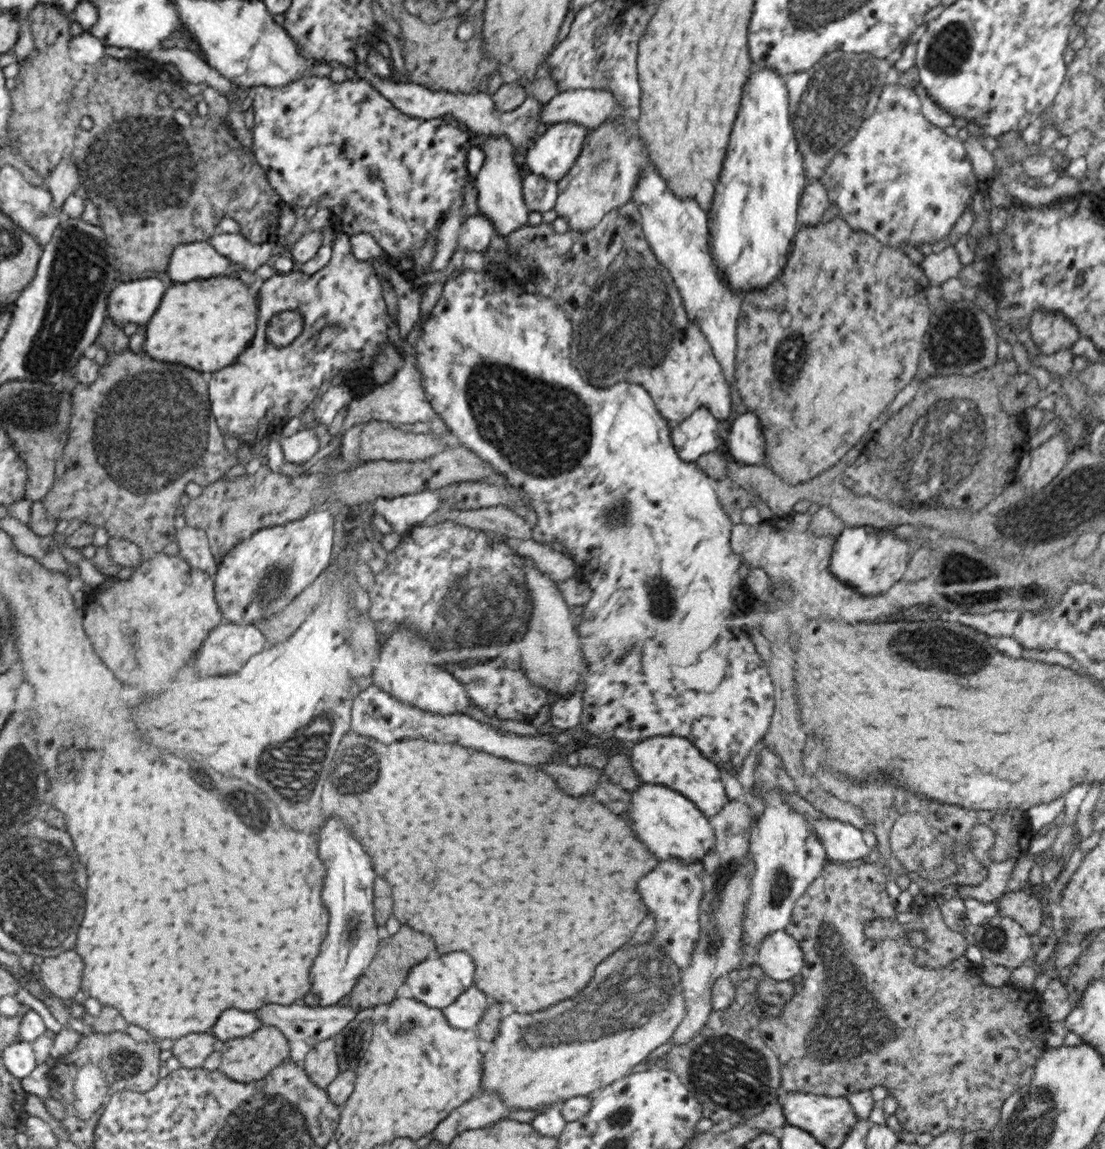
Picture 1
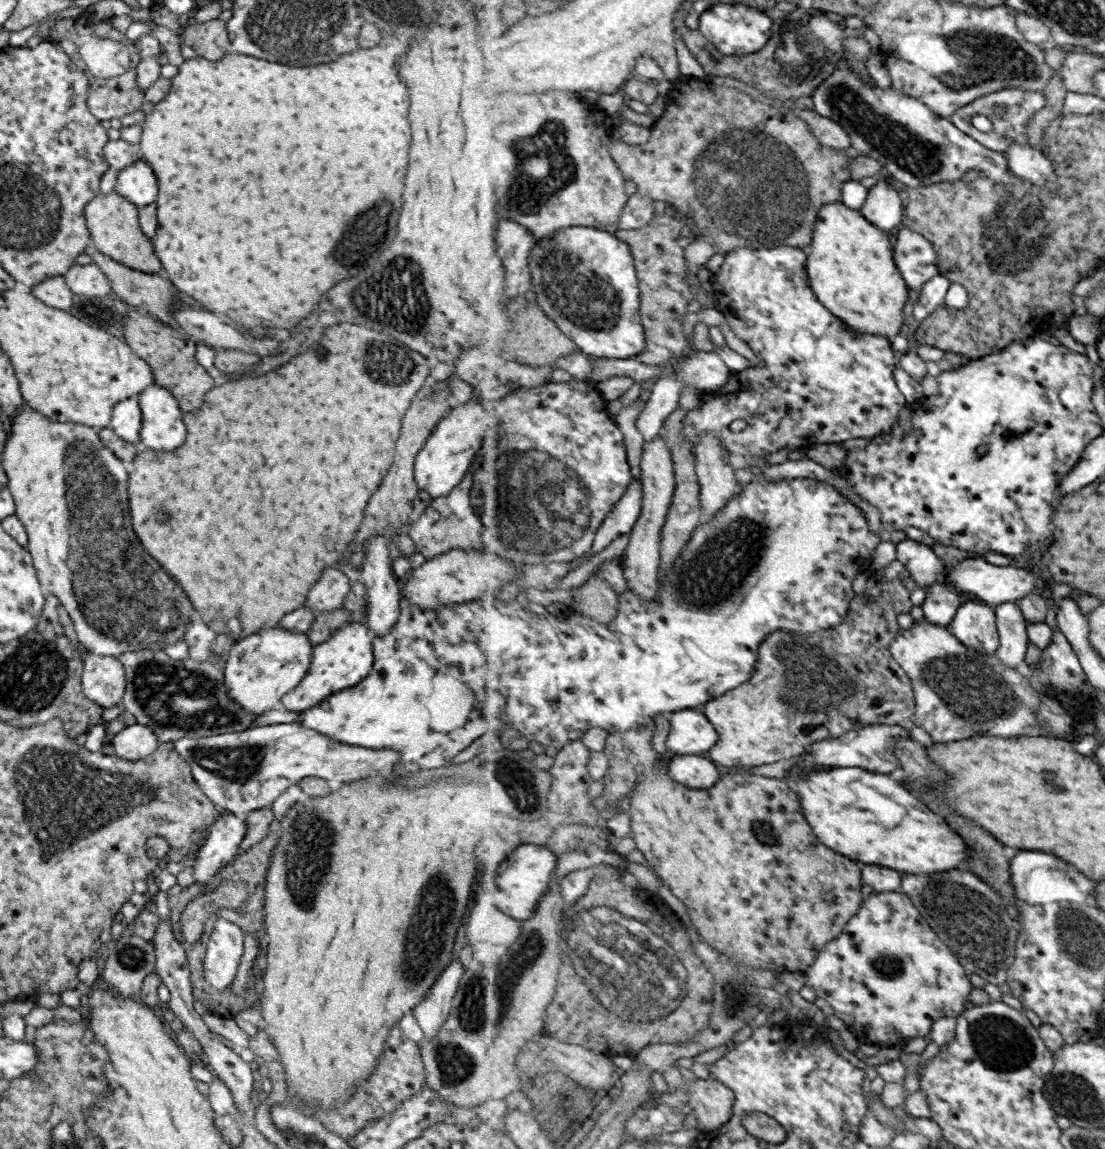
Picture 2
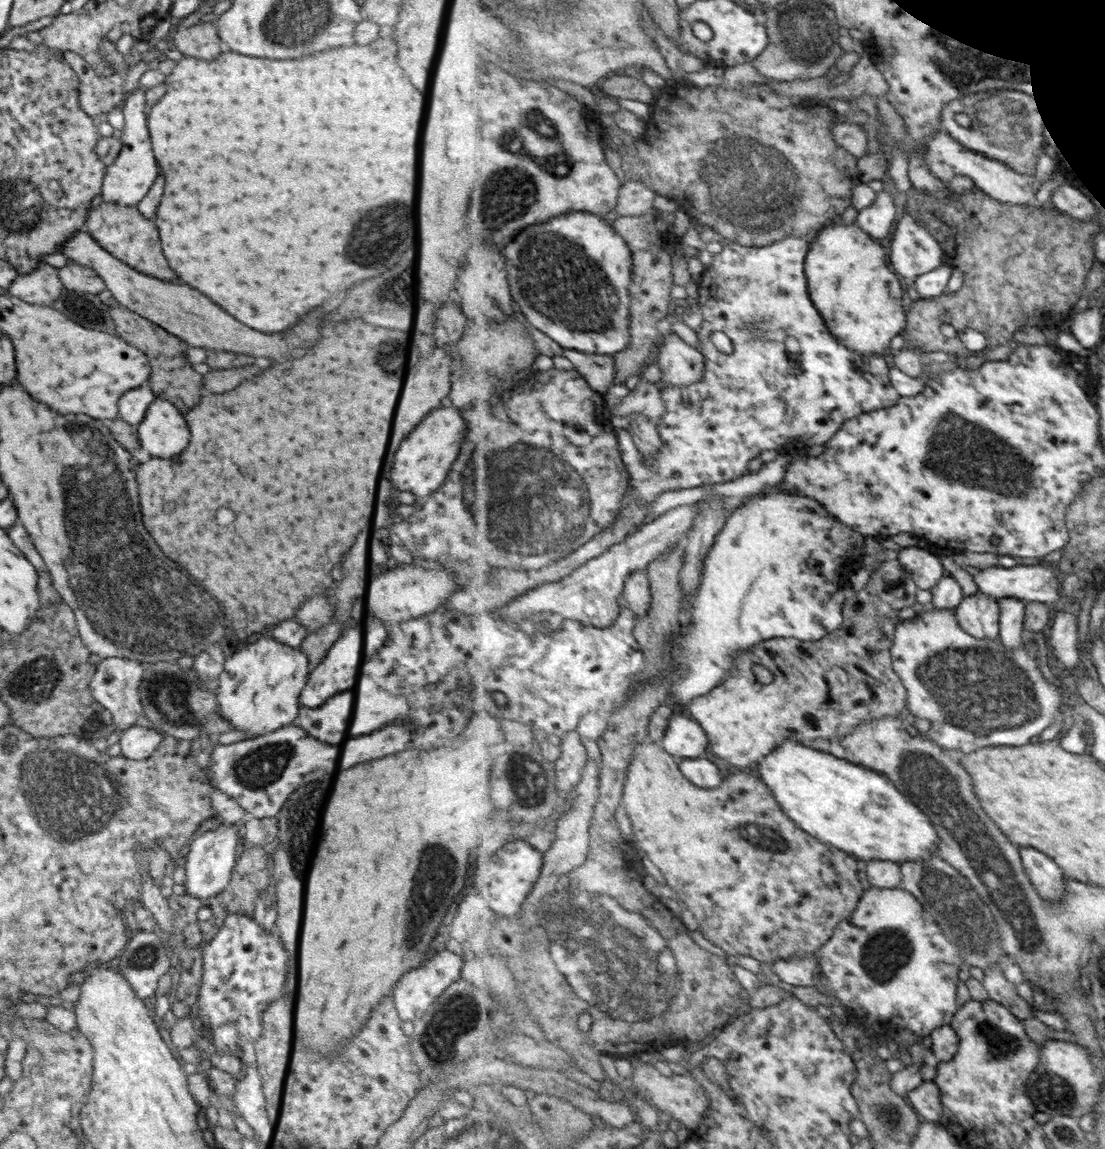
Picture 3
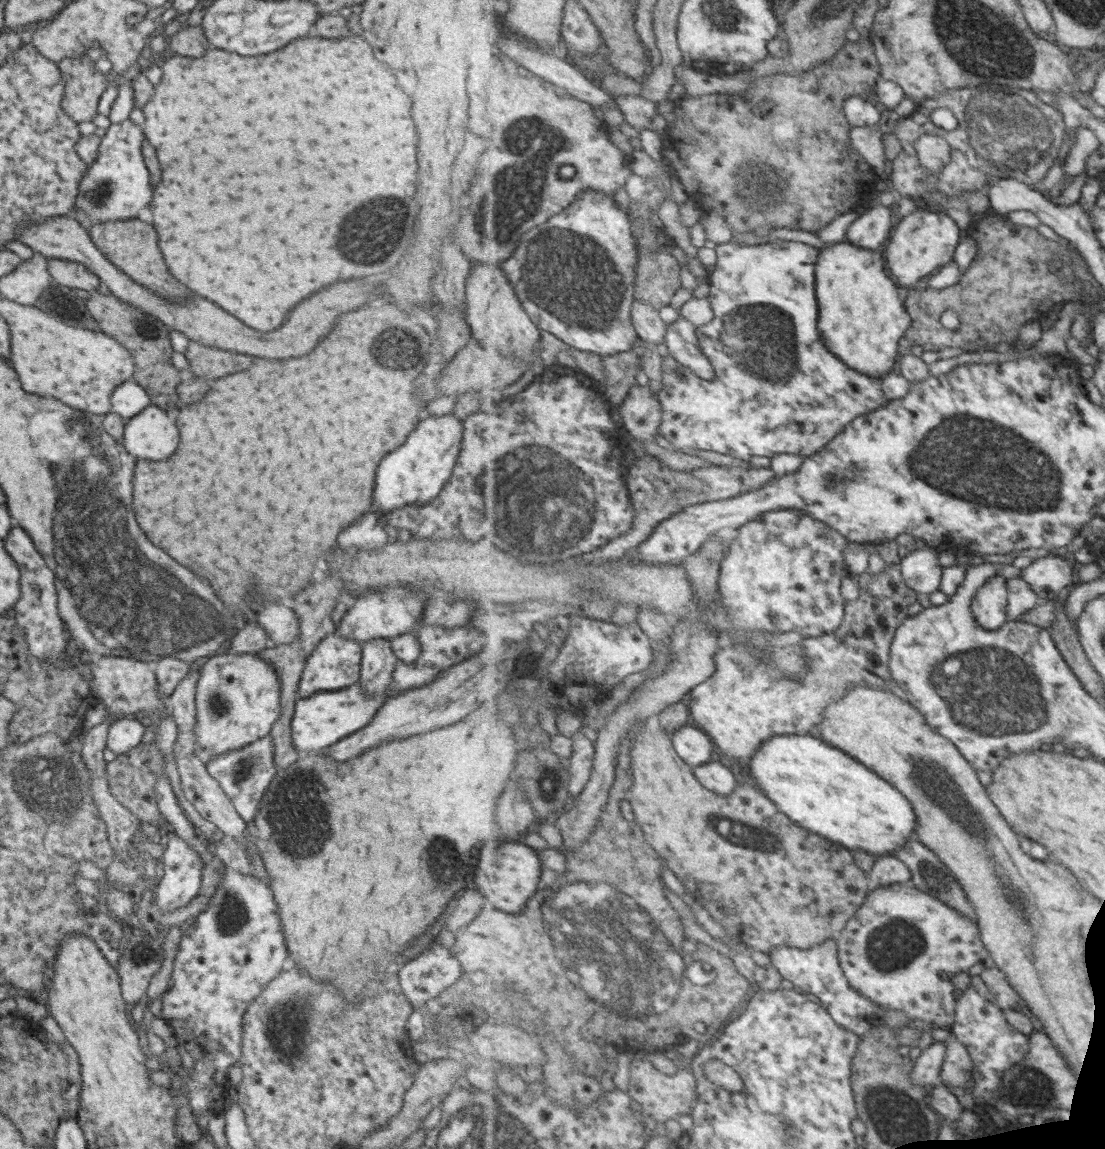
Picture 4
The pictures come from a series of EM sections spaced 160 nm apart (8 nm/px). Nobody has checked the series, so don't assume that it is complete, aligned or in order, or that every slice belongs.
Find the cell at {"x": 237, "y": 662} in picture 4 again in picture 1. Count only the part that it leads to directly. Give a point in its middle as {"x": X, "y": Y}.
{"x": 672, "y": 827}

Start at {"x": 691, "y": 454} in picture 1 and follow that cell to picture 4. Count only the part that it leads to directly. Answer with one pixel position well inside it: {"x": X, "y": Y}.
{"x": 696, "y": 747}

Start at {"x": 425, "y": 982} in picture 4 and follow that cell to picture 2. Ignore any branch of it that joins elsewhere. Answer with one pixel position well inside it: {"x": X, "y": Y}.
{"x": 431, "y": 1013}

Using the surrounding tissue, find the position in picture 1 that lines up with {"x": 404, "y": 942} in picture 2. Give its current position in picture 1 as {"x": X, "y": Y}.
{"x": 928, "y": 673}

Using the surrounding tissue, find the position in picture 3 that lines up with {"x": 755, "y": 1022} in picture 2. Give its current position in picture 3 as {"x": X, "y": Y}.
{"x": 750, "y": 1021}

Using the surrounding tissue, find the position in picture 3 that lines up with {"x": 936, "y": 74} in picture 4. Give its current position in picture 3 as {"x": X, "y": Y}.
{"x": 932, "y": 73}

